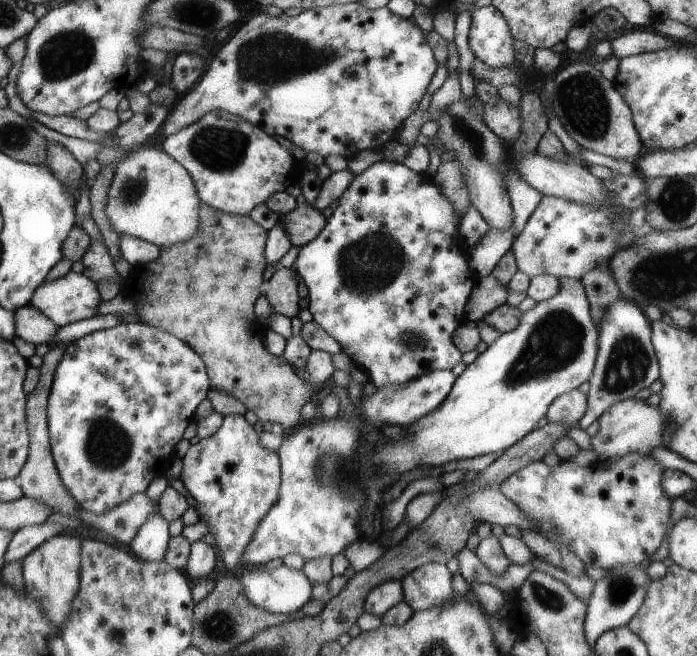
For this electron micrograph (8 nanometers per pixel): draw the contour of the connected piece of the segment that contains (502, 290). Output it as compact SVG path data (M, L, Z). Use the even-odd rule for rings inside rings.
M489 275L477 278L470 298L466 300L466 313L469 321L479 321L484 314L505 304L508 297L507 288Z

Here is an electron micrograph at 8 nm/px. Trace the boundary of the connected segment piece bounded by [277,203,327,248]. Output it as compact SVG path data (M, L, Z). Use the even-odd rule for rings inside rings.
M302 203L291 212L279 216L277 223L282 224L289 242L301 248L320 234L327 220L323 219L320 211Z

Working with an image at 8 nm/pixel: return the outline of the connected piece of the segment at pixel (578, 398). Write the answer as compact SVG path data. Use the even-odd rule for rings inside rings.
M573 389L553 399L546 410L549 423L563 423L571 426L578 422L586 412L586 394Z

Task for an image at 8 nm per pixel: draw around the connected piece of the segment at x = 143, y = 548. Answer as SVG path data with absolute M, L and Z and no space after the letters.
M157 512L151 513L137 529L127 548L142 561L161 561L170 539L167 533L168 522Z

